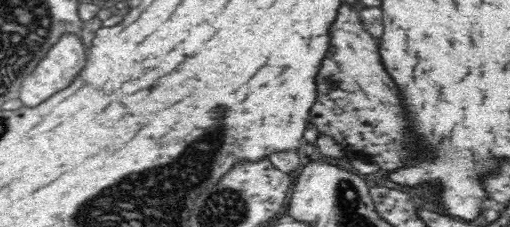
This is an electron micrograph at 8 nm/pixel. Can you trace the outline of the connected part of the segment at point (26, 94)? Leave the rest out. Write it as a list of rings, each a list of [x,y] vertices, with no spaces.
[[[68,32],[63,34],[59,38],[59,42],[55,42],[51,46],[51,50],[47,52],[47,58],[43,58],[35,70],[29,74],[29,78],[23,80],[23,86],[21,86],[21,96],[19,99],[22,102],[22,106],[37,106],[42,104],[49,97],[53,96],[55,92],[59,92],[69,86],[71,80],[75,80],[75,76],[79,74],[80,70],[83,70],[85,62],[87,60],[86,46],[82,43],[79,36],[69,34]]]

